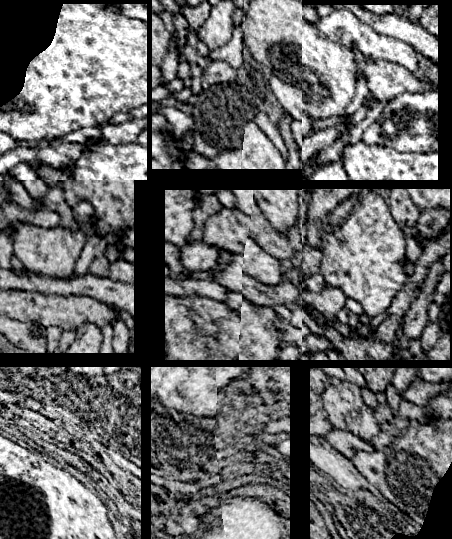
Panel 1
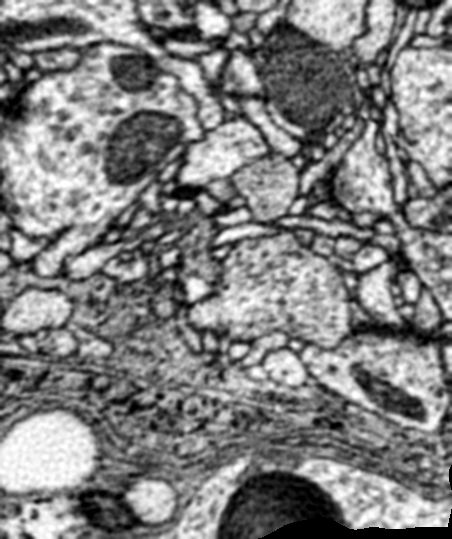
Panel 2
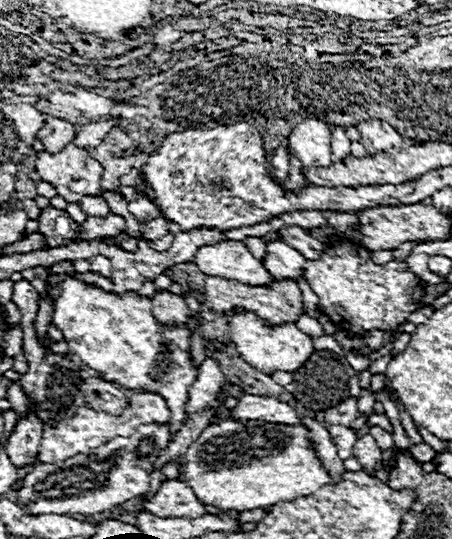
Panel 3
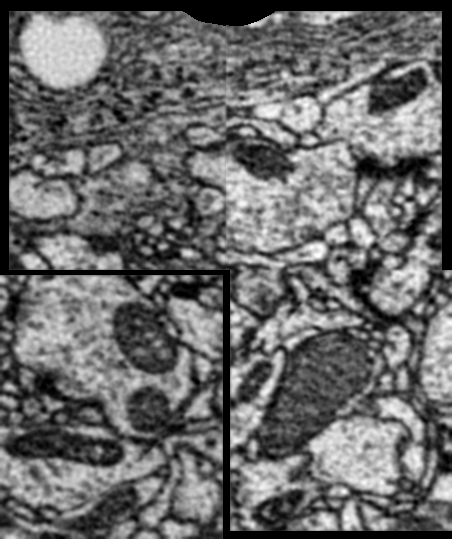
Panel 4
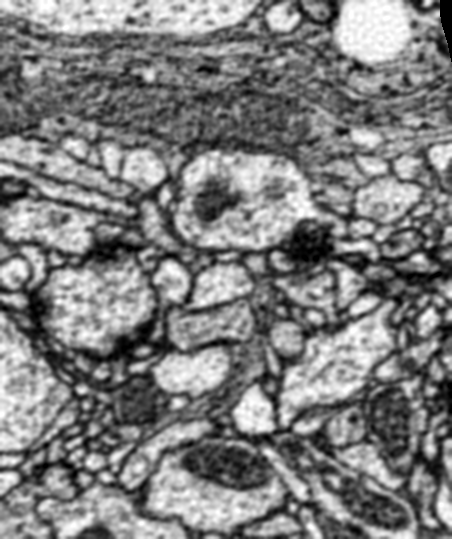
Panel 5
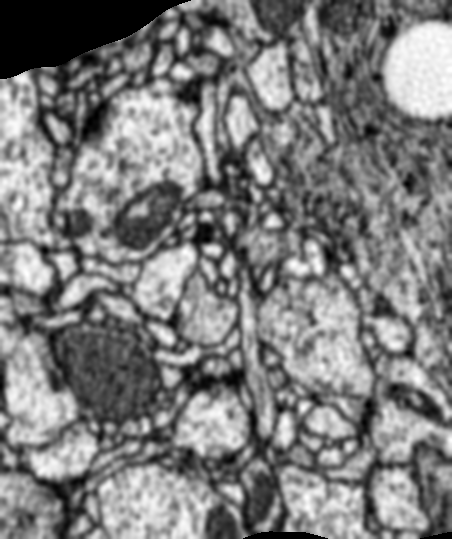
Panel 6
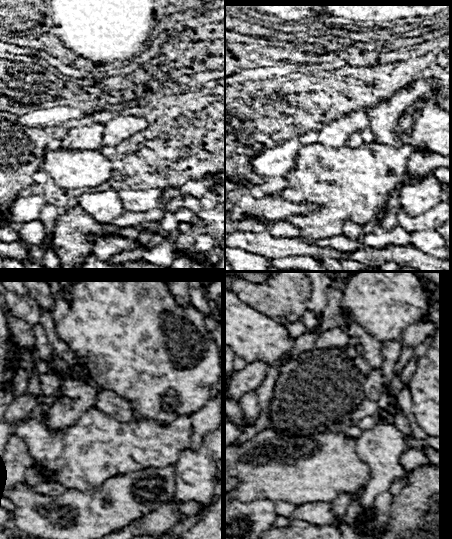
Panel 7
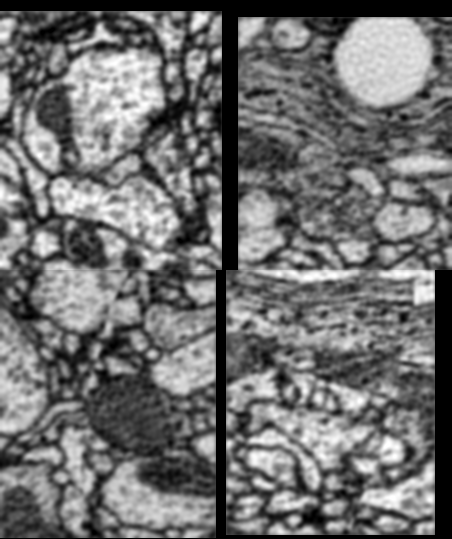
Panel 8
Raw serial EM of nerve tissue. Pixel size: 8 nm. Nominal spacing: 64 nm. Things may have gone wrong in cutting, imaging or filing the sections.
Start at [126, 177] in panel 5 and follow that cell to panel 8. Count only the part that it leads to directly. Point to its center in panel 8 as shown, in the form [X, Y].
[353, 400]

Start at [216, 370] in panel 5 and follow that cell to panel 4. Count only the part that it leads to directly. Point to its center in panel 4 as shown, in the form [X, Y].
[209, 332]

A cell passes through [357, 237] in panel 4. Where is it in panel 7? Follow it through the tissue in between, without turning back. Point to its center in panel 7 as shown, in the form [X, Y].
[431, 242]

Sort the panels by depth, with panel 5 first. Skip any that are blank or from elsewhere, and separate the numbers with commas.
5, 3, 1, 8, 7, 6, 2, 4

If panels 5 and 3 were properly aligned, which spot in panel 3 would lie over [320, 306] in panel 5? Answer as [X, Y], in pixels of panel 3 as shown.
[132, 287]

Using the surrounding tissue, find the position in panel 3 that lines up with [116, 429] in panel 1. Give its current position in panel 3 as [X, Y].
[264, 75]

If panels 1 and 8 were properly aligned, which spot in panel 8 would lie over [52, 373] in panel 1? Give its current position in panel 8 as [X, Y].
[319, 374]

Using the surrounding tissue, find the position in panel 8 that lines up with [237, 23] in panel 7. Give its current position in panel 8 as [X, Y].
[247, 64]

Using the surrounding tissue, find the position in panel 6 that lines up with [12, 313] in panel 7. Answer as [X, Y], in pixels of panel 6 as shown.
[129, 49]

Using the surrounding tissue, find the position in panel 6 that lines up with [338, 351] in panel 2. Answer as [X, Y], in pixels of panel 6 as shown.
[387, 384]

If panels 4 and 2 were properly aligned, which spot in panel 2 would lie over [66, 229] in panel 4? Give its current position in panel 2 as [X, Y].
[57, 282]

